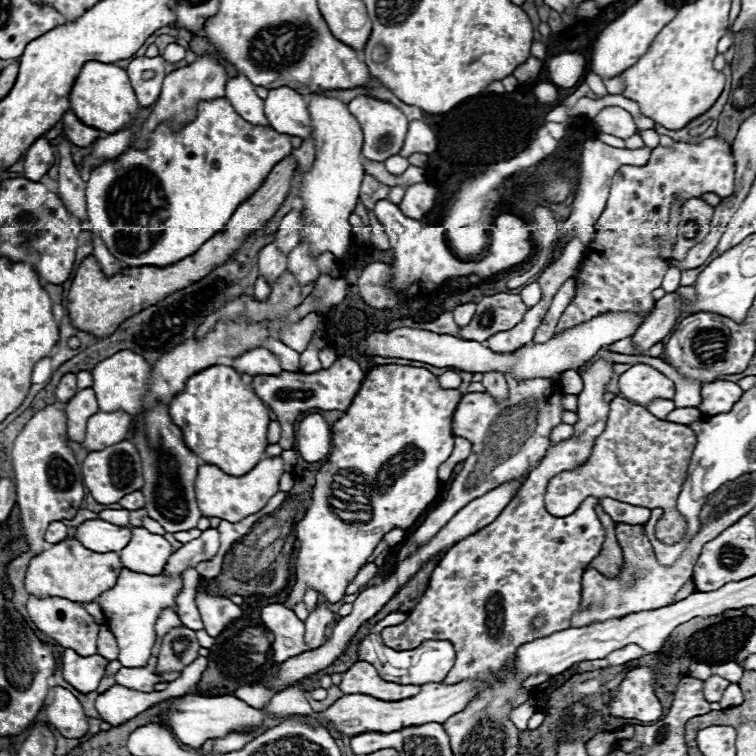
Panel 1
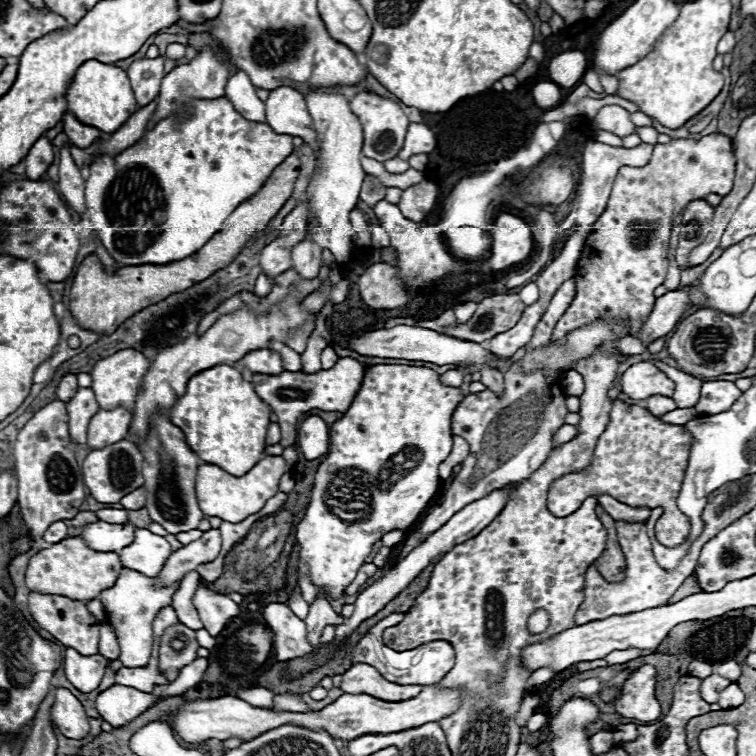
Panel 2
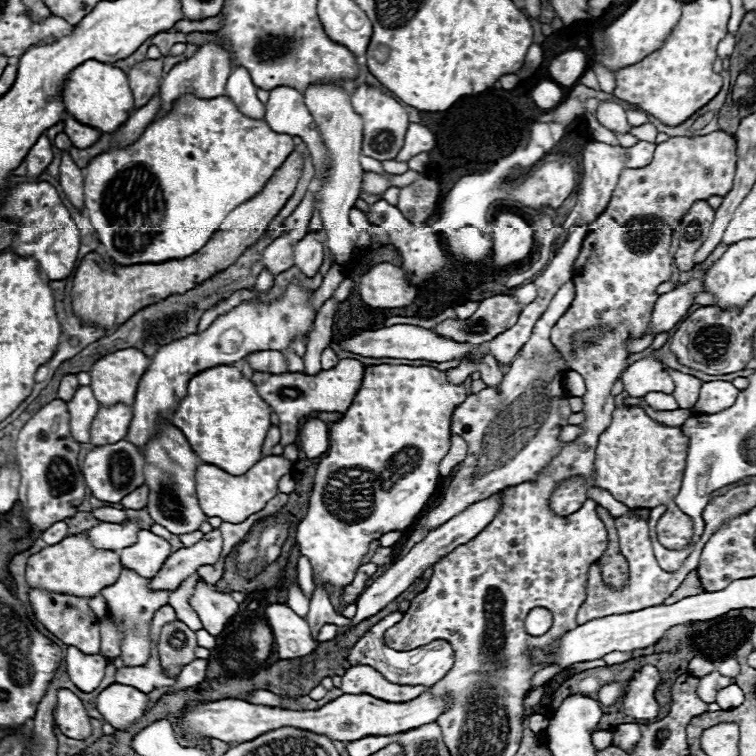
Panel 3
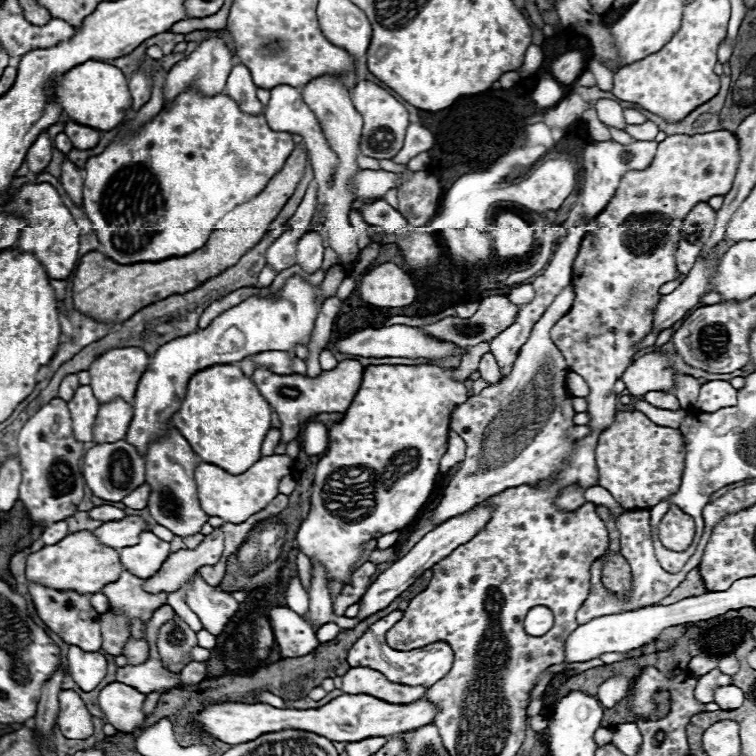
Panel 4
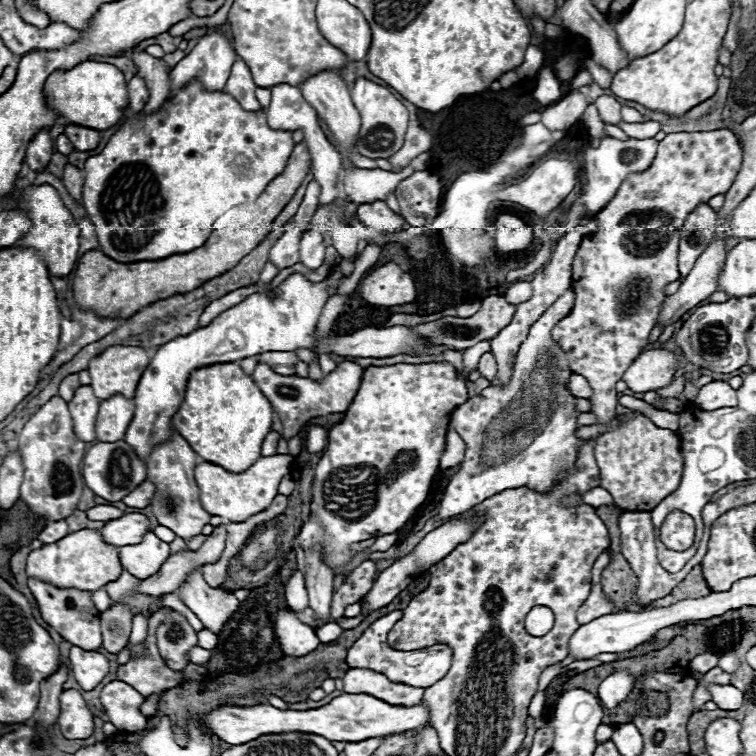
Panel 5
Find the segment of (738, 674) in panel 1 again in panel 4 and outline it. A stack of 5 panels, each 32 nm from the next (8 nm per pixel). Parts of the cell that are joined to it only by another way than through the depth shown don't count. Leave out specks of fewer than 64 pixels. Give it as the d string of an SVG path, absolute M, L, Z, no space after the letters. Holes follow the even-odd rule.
M728 654L718 659L718 668L728 674L728 676L734 676L734 672L738 672L738 660L734 654Z

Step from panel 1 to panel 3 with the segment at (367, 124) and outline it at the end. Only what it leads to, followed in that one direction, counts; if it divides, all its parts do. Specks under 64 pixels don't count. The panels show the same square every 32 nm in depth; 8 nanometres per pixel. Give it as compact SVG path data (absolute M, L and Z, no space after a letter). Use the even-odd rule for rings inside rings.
M360 84L356 92L352 94L352 106L364 120L364 138L362 138L362 154L376 158L376 160L392 160L398 154L398 148L402 148L402 140L408 128L408 114L400 102L396 102L392 96L384 94L382 90Z

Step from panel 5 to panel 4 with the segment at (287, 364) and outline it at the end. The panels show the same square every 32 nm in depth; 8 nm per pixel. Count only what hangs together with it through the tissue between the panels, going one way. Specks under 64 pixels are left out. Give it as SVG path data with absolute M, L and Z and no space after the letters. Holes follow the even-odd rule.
M260 352L252 356L256 366L266 366L276 374L292 374L292 358L294 352Z

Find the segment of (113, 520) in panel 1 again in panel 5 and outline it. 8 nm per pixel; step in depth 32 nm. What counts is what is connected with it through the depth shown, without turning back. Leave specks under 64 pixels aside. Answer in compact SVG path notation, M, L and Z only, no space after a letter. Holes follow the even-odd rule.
M94 506L94 508L88 508L86 510L86 516L90 520L98 520L98 522L108 522L108 520L116 520L120 518L124 512L114 508L114 506Z

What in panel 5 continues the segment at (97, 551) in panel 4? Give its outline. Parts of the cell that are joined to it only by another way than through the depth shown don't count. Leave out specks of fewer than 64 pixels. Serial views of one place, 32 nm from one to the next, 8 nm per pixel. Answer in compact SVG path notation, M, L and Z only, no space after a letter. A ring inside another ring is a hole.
M78 530L66 534L62 540L44 544L38 550L32 550L28 556L26 566L28 576L38 576L40 580L50 580L52 584L58 584L60 588L82 588L88 592L96 592L108 582L118 580L122 574L122 564L118 560L118 548L104 542L102 534L98 530Z

